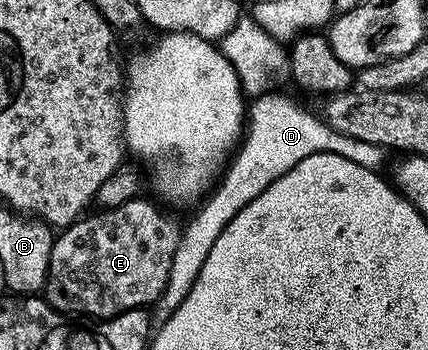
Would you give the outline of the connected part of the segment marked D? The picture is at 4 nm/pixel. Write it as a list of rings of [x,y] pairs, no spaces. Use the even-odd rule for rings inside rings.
[[[275,89],[264,93],[253,98],[249,104],[246,134],[237,153],[229,160],[213,191],[197,208],[198,213],[181,230],[166,289],[156,299],[149,314],[153,330],[159,330],[173,315],[174,309],[189,295],[222,229],[242,208],[264,192],[278,177],[284,176],[294,165],[300,164],[306,157],[330,152],[332,155],[346,157],[348,161],[353,161],[368,171],[377,172],[382,169],[380,167],[384,163],[385,148],[338,133],[321,116],[312,115],[282,92],[284,91]]]

